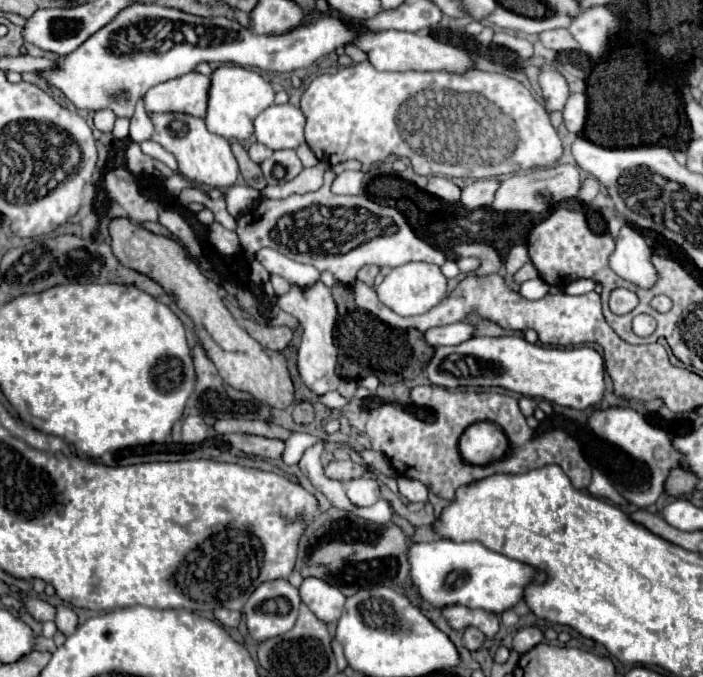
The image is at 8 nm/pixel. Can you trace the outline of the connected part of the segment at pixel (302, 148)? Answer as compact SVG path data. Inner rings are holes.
M300 144L300 146L296 148L296 154L298 154L298 158L302 160L302 164L304 164L304 166L312 166L312 164L316 164L316 162L318 162L318 158L314 156L314 152L310 150L310 146L308 146L308 144Z

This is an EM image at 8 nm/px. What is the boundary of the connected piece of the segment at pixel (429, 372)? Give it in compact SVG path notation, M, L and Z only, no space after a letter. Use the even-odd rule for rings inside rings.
M474 336L470 340L464 340L456 346L440 346L434 350L434 356L428 360L424 368L428 380L434 386L442 386L448 390L460 388L460 386L500 386L530 398L544 398L548 402L586 410L602 400L604 396L604 360L594 348L574 348L574 350L560 350L560 348L546 348L538 344L530 344L520 336Z

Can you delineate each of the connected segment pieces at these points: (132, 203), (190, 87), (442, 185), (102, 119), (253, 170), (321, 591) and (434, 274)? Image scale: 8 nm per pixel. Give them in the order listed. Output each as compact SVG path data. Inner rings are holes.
M126 168L110 170L104 176L104 190L112 200L116 200L126 210L130 220L138 224L158 220L158 204L140 194L136 176L130 170Z
M188 72L152 86L144 96L147 113L184 113L204 118L210 78Z
M432 176L432 178L428 180L426 190L428 190L430 194L446 200L446 202L458 202L458 200L460 200L460 188L458 188L452 180L442 178L442 176Z
M100 110L94 116L94 126L102 132L110 132L112 126L114 126L114 120L116 120L116 116L114 116L112 110Z
M232 140L230 146L232 146L232 152L234 152L234 156L236 156L238 164L240 164L240 172L242 172L242 176L244 176L244 180L248 182L248 186L252 186L252 188L256 188L256 190L264 188L264 186L266 186L266 180L264 180L264 176L262 176L262 172L260 172L260 166L250 160L248 152L244 150L244 146L242 146L238 140Z
M314 576L304 578L300 586L300 598L324 622L338 620L346 602L346 596L342 596L336 586Z
M408 262L404 266L392 268L390 274L382 280L382 284L376 288L378 298L382 304L386 304L390 310L394 310L400 316L418 316L434 308L446 298L446 276L440 272L438 266L428 262Z

